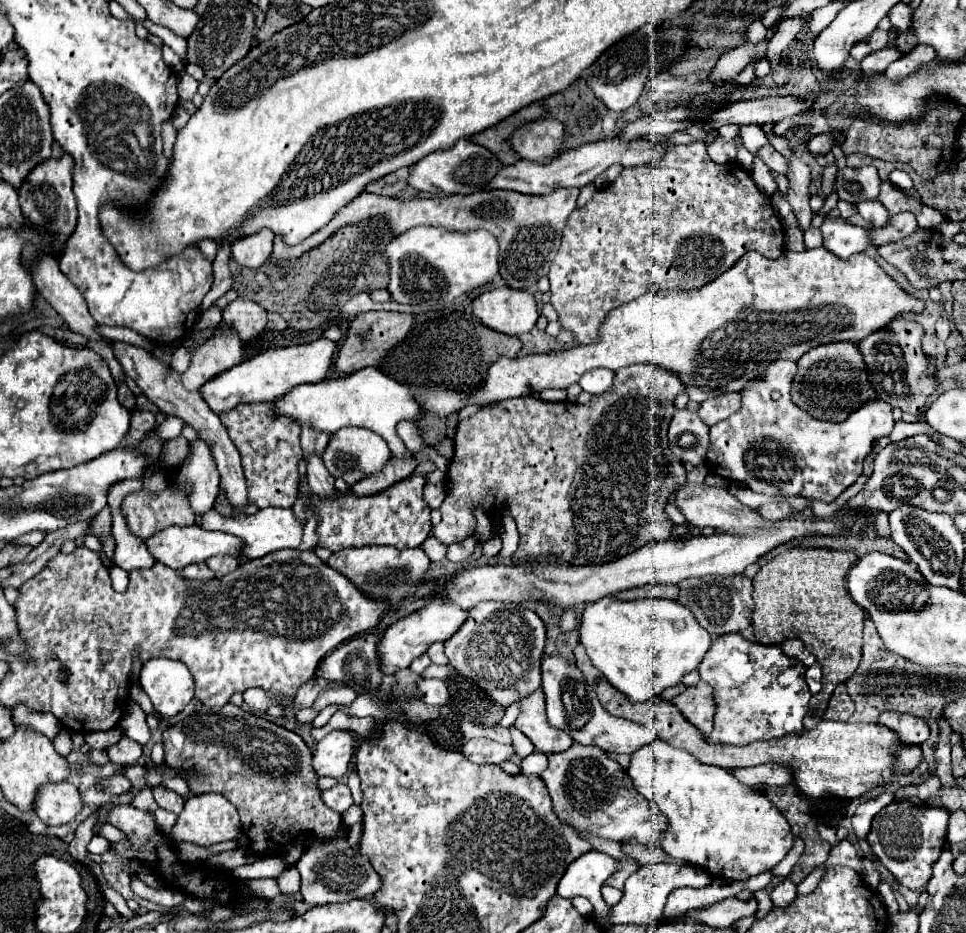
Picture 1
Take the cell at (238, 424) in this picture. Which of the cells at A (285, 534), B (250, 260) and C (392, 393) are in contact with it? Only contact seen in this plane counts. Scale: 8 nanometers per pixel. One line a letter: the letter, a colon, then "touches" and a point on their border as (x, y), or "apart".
A: touches (276, 506)
B: apart
C: touches (283, 416)

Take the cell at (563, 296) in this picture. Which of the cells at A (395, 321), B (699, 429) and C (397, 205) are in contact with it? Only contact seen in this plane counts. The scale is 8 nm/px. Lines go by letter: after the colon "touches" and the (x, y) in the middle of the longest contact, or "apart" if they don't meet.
A: apart
B: apart
C: touches (560, 242)

